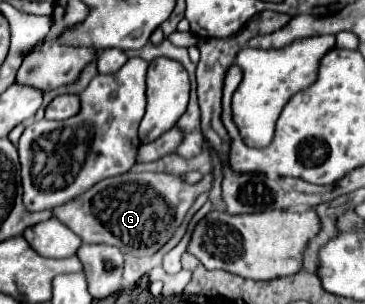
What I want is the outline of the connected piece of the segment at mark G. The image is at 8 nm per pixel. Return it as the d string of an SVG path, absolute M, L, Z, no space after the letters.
M124 172L88 188L84 194L52 208L52 216L66 224L84 244L110 244L122 254L150 256L158 252L182 224L188 208L200 192L210 192L214 174L190 186L176 174Z

